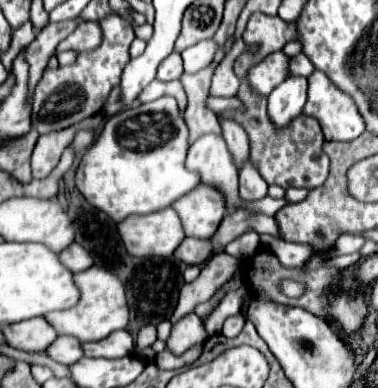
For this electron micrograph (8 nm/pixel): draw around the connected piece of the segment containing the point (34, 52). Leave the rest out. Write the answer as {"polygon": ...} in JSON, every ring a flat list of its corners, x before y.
{"polygon":[[79,19,63,21,63,23,49,23,27,47,25,47,25,59,29,63,29,97,27,103,33,103,33,91,37,83,41,81,41,75,49,63,49,57,55,55,55,47,59,41,63,41,75,27]]}

